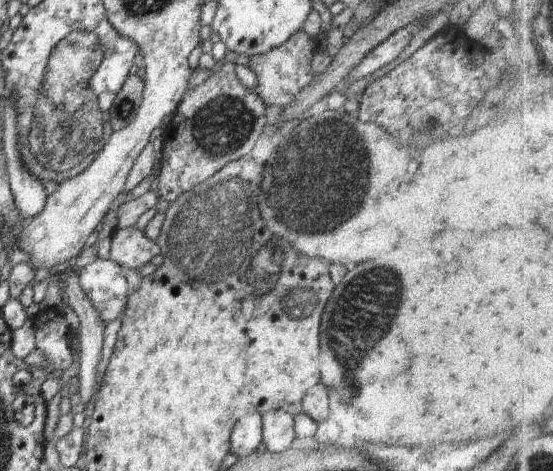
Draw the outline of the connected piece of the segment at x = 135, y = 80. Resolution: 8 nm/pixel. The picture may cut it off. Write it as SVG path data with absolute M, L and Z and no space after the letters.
M141 74L128 75L108 109L109 124L113 131L121 130L133 122L142 103L143 89L144 79Z

